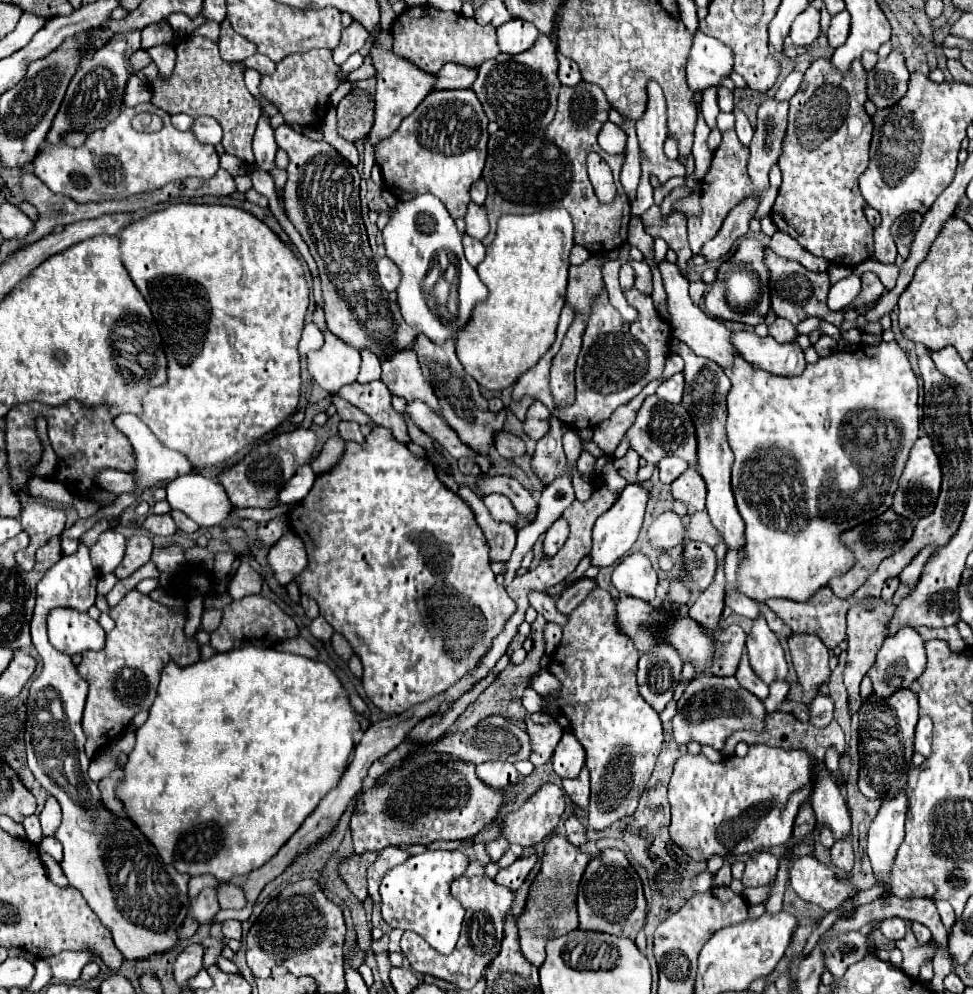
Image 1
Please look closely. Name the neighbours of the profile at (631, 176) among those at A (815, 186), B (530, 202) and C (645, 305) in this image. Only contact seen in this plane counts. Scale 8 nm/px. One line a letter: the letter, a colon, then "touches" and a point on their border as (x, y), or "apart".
A: apart
B: touches (620, 181)
C: apart

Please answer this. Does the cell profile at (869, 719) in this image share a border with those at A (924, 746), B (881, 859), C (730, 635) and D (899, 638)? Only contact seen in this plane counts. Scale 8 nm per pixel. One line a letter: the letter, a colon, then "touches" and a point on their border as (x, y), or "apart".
A: touches (914, 731)
B: touches (893, 795)
C: apart
D: touches (891, 694)

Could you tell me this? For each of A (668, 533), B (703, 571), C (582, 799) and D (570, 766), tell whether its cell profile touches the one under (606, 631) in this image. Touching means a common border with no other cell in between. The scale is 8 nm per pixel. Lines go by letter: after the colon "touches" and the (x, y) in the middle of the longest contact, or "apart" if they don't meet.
A: apart
B: apart
C: touches (589, 786)
D: touches (580, 744)

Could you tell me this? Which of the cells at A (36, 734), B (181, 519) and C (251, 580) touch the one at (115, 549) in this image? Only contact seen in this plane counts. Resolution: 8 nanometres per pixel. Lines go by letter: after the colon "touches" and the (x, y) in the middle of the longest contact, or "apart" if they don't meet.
A: touches (92, 563)
B: apart
C: apart

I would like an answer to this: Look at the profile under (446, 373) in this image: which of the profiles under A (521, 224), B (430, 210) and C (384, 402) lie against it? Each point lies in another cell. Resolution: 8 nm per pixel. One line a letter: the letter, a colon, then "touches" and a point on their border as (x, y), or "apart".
A: touches (464, 367)
B: touches (435, 342)
C: apart

